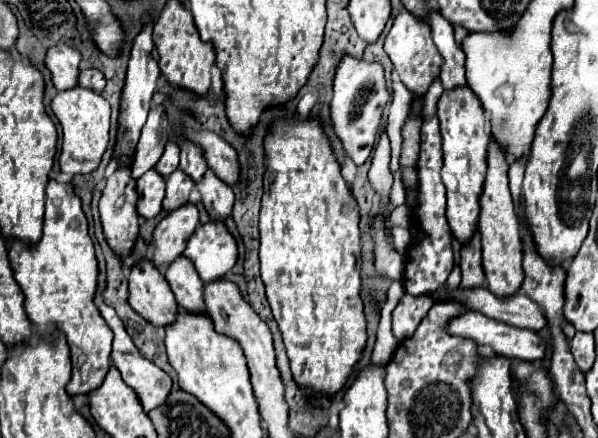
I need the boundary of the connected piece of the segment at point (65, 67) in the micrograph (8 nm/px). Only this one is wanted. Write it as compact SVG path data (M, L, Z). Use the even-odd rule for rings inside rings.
M55 45L47 51L45 59L53 83L57 91L67 91L77 85L79 79L79 63L81 63L81 53L69 45Z

